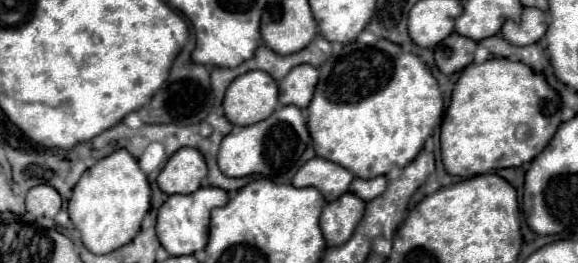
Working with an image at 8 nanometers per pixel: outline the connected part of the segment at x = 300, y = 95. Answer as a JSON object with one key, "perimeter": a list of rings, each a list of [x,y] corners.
{"perimeter":[[[298,65],[294,67],[280,83],[280,103],[282,105],[296,105],[308,107],[314,95],[314,87],[318,83],[318,71],[312,65]]]}

